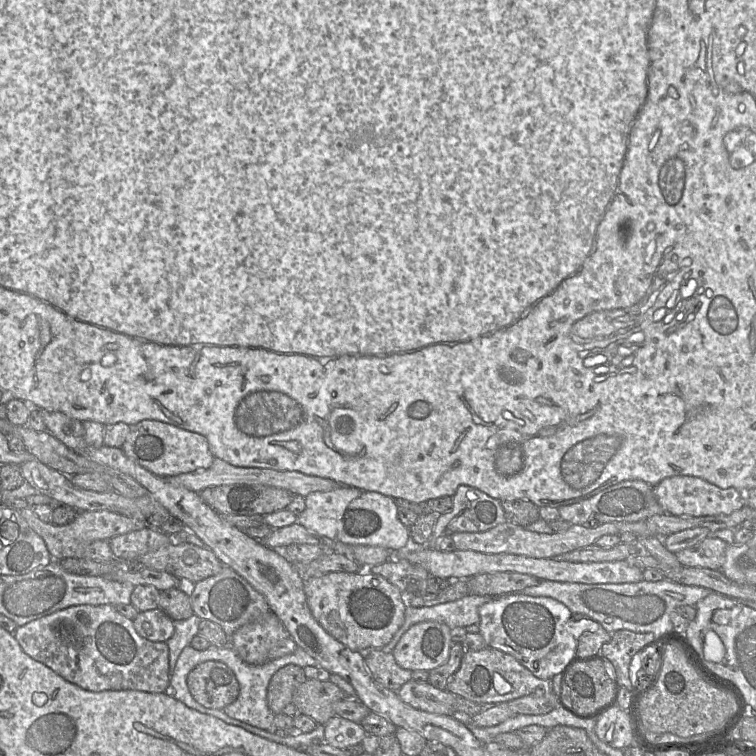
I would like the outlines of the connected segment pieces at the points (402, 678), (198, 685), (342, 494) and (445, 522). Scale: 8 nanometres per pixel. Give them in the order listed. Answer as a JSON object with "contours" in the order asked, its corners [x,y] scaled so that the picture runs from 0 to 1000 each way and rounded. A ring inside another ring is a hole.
{"contours":[[[[504,858],[487,860],[481,864],[481,873],[497,902],[519,914],[526,914],[545,898],[545,888],[530,884],[519,862]]],[[[287,873],[262,878],[250,889],[246,902],[257,926],[272,937],[294,939],[316,919],[316,905],[308,888]]],[[[450,643],[433,651],[414,651],[403,657],[403,675],[393,684],[393,692],[439,716],[459,720],[455,679],[464,663],[479,648]]],[[[608,642],[598,659],[597,676],[578,683],[571,709],[563,720],[569,725],[575,725],[577,714],[583,709],[603,704],[642,704],[671,689],[663,664],[631,646]]]]}

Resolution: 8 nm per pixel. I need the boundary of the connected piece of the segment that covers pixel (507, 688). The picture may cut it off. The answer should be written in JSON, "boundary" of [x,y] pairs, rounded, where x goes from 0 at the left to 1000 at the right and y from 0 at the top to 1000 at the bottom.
{"boundary":[[[643,854],[638,860],[615,861],[607,885],[593,899],[590,913],[635,931],[661,930],[701,918],[728,918],[730,901],[706,894],[677,866]]]}

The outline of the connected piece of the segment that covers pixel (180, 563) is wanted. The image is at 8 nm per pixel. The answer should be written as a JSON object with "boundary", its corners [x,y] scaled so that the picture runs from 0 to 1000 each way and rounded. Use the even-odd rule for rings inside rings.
{"boundary":[[[226,718],[183,738],[192,751],[218,755],[255,771],[288,759],[295,746],[278,726],[255,720]]]}

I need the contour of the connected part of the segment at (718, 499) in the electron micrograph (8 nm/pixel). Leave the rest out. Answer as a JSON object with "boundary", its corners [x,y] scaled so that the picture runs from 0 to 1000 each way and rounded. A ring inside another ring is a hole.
{"boundary":[[[897,628],[880,632],[864,643],[864,649],[878,679],[896,683],[964,681],[985,668],[984,649],[980,652],[980,648],[971,644],[956,647],[926,631],[913,628]]]}

